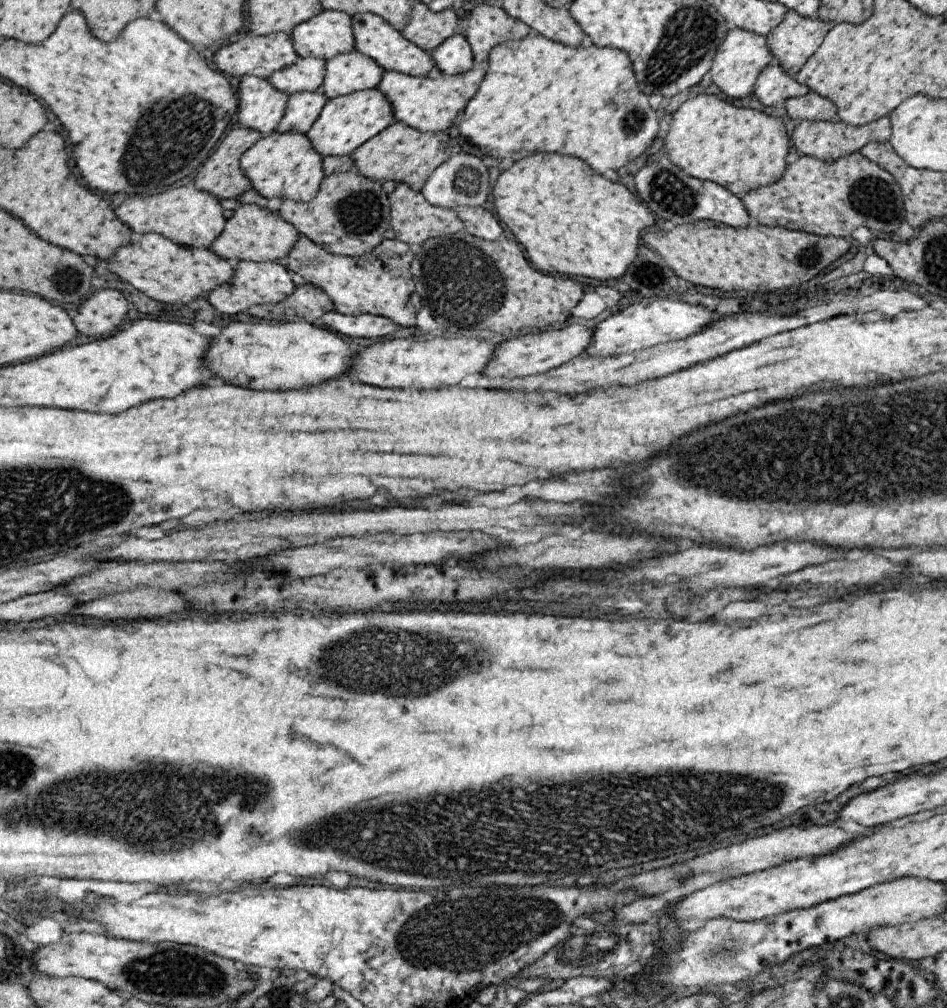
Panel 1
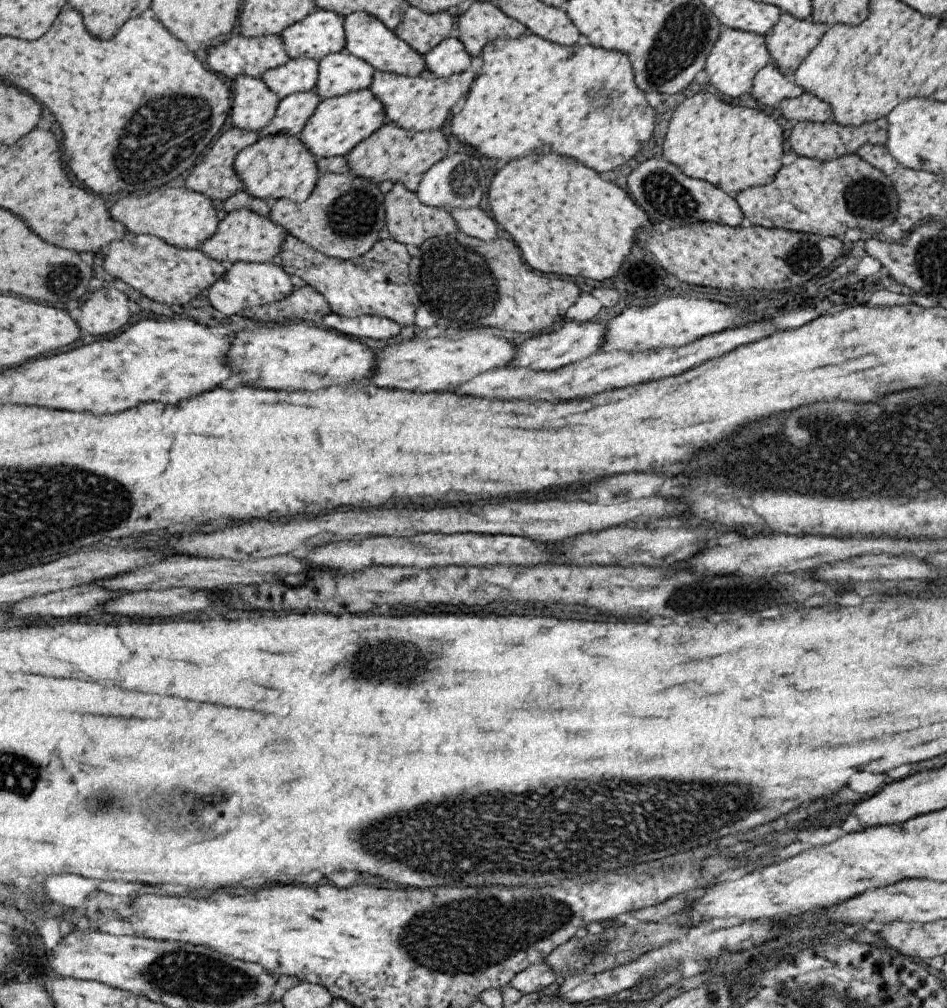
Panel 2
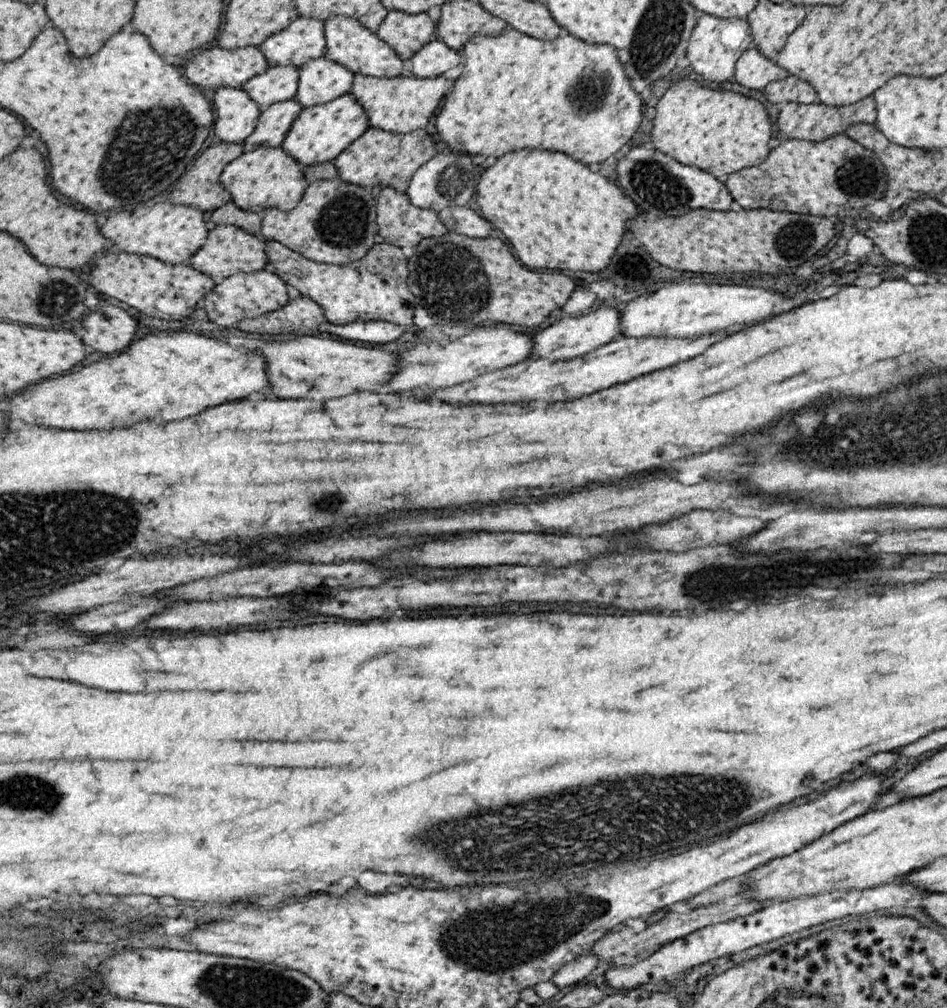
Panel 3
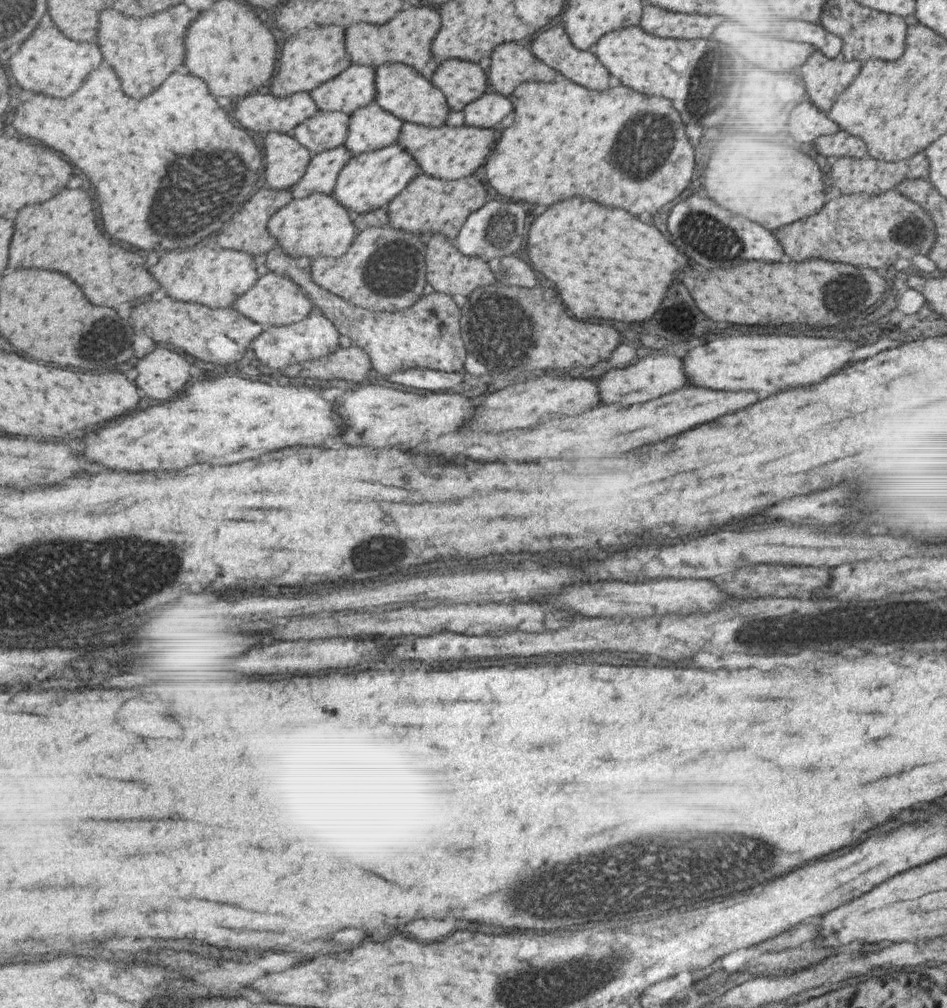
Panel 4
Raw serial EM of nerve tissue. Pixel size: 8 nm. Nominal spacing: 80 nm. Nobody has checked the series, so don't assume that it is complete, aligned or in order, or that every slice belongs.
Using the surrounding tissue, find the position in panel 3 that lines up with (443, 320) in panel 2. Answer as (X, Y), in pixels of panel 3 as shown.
(444, 320)

